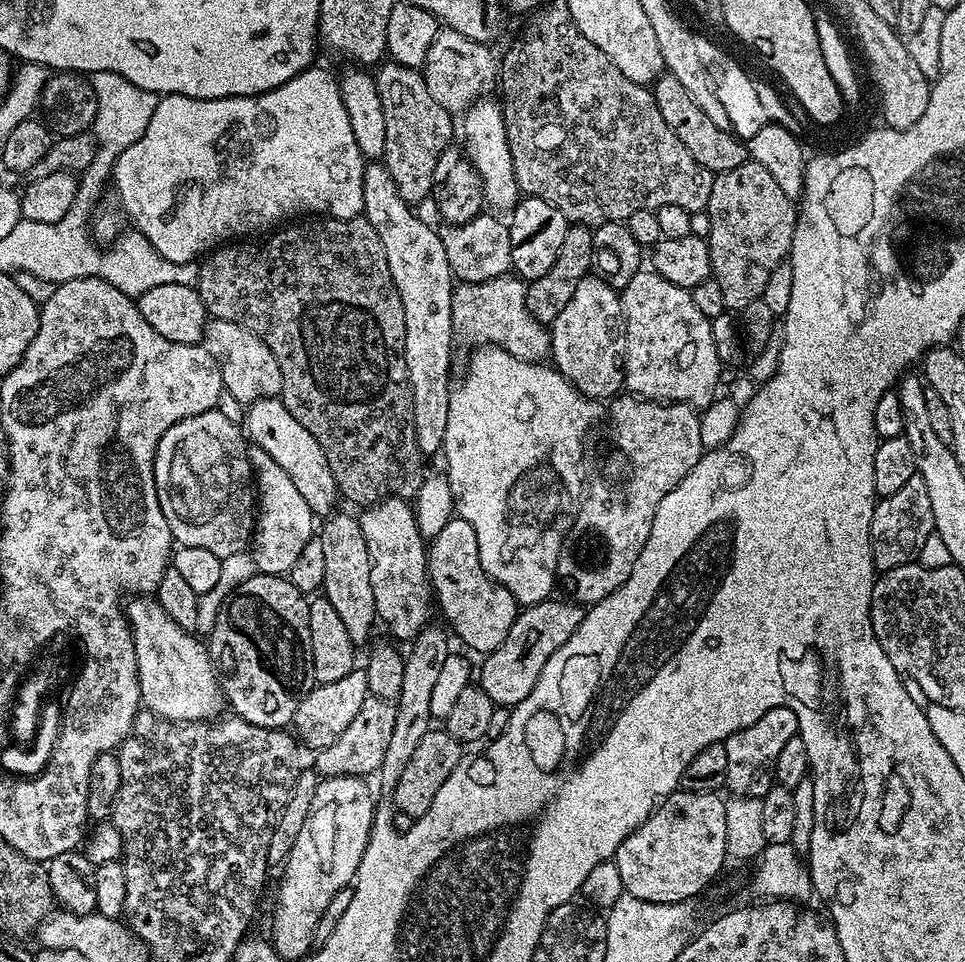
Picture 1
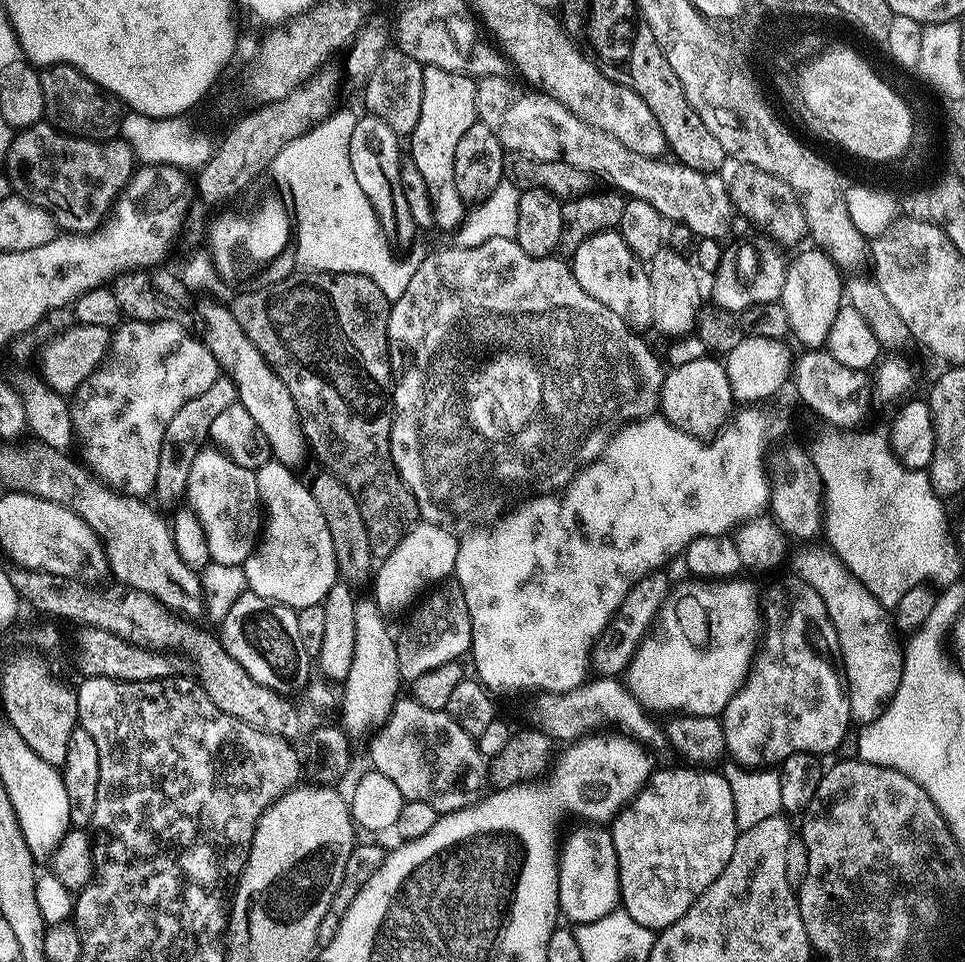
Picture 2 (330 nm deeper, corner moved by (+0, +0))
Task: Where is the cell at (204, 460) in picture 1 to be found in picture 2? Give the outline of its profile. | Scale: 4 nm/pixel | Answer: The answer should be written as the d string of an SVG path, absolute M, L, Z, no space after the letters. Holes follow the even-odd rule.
M205 447L194 458L194 466L190 466L186 504L205 532L211 559L226 566L244 565L255 552L262 532L262 505L255 471L238 466L238 462L215 447Z

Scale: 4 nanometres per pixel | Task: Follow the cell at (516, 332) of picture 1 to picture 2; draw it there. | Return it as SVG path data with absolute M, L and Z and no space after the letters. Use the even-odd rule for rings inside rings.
M490 238L490 242L482 242L482 246L470 246L469 248L459 246L440 248L437 252L430 253L417 268L413 267L411 269L412 277L406 286L406 290L399 298L391 301L392 309L388 319L388 351L392 357L394 369L394 383L392 385L392 408L394 411L392 412L390 450L392 451L394 466L398 470L404 485L415 496L419 515L425 521L447 525L449 516L452 520L484 520L480 522L488 522L499 517L509 507L508 500L514 499L519 492L524 492L527 488L563 489L575 478L581 468L586 467L593 460L597 460L604 453L604 449L607 448L608 442L617 428L621 427L625 422L641 420L657 411L660 402L660 387L664 385L666 375L665 369L663 367L660 369L659 358L648 349L647 342L640 337L643 335L637 334L633 329L629 328L626 322L622 322L622 318L618 318L618 314L614 314L614 310L602 306L602 302L598 302L598 298L590 298L590 294L586 294L586 290L582 290L582 286L578 286L578 278L574 278L571 267L565 261L563 264L562 261L556 259L555 255L531 256L526 254L526 250L522 250L522 246L518 246L518 242L514 238Z

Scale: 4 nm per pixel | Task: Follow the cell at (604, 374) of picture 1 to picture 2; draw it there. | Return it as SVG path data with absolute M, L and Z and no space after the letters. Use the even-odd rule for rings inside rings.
M609 230L599 232L586 242L578 246L578 250L571 253L570 267L574 278L578 278L578 286L590 294L590 298L598 298L602 306L614 310L622 322L626 322L633 330L653 327L654 305L650 291L650 278L645 261L639 260L622 242L619 231Z

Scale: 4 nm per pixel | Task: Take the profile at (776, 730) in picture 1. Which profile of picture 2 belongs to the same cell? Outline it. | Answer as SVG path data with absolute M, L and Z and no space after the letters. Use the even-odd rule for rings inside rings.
M788 574L785 580L774 581L762 592L762 628L762 643L754 657L754 667L722 713L727 755L742 768L764 770L769 766L779 766L795 752L823 754L834 751L843 742L848 724L853 723L848 693L837 665L823 660L812 649L807 636L807 632L832 632L826 602L818 598L814 586L806 586L799 576Z

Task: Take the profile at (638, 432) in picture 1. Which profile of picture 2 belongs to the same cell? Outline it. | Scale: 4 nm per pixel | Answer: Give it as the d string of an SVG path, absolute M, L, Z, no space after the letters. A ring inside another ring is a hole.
M708 359L712 360L688 360L677 368L669 367L664 385L660 387L659 411L673 426L697 438L717 435L729 423L734 412L732 391L724 365L719 359Z

